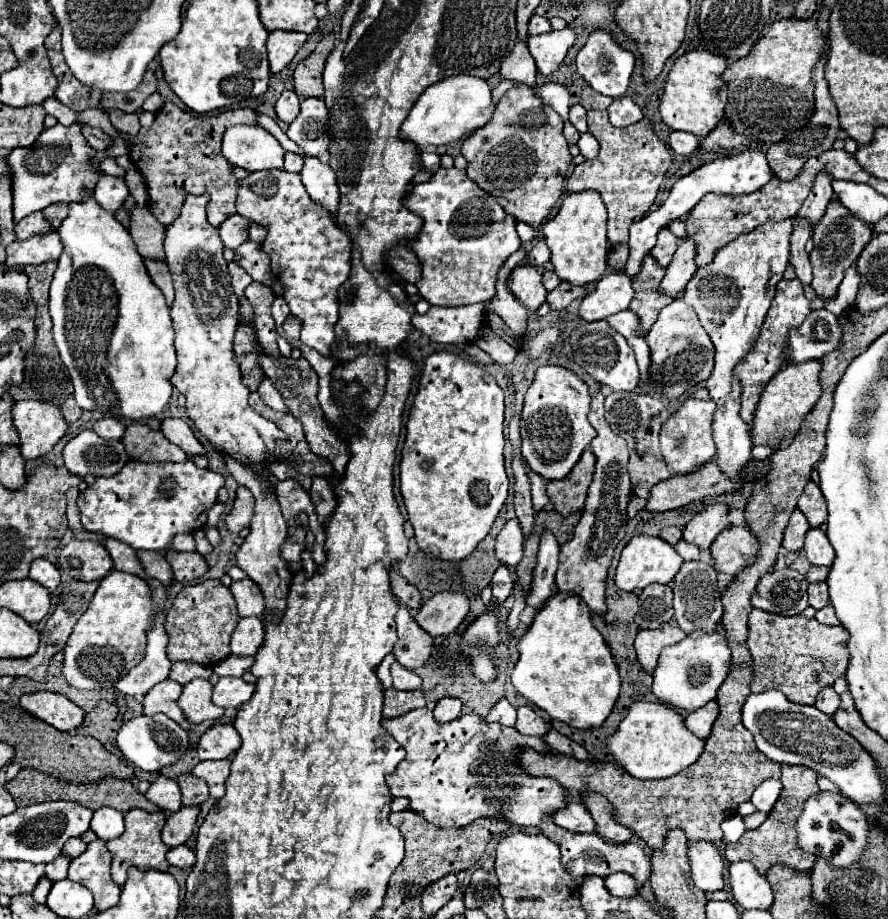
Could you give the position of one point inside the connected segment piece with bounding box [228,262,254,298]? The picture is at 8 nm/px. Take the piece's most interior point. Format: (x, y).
(240, 279)

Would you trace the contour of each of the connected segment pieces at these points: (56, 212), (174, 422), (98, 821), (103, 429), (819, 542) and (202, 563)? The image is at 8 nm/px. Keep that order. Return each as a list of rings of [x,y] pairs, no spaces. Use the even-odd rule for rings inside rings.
[[[64,202],[52,204],[52,206],[48,206],[48,208],[44,210],[44,216],[50,220],[50,226],[52,226],[54,230],[58,230],[60,222],[62,222],[62,220],[68,216],[68,206],[66,206]]]
[[[164,418],[162,424],[160,424],[160,430],[162,434],[176,446],[180,446],[188,456],[194,456],[194,454],[204,454],[204,448],[202,444],[196,440],[194,432],[190,430],[190,426],[180,420],[180,418]]]
[[[98,808],[94,812],[90,828],[94,830],[94,834],[98,838],[108,842],[108,840],[124,834],[124,816],[122,816],[122,812],[112,810],[112,808]]]
[[[114,416],[100,418],[100,420],[94,422],[94,432],[98,436],[102,436],[104,440],[120,440],[124,430],[126,430],[124,422],[120,418],[114,418]]]
[[[810,528],[806,534],[804,554],[814,566],[832,566],[834,550],[832,550],[832,544],[828,542],[826,532],[822,532],[820,528]]]
[[[166,552],[166,560],[170,562],[172,570],[174,570],[174,580],[188,584],[192,580],[198,580],[206,574],[208,570],[208,562],[204,556],[200,556],[198,552]]]

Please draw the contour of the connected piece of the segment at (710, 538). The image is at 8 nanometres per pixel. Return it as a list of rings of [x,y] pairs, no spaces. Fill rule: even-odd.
[[[722,502],[706,506],[686,524],[682,532],[684,540],[698,546],[700,550],[708,550],[710,544],[716,540],[716,536],[730,526],[728,512],[730,512],[730,506]]]

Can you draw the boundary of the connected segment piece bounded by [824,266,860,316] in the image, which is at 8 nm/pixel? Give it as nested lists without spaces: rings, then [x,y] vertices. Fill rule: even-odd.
[[[854,266],[854,278],[852,278],[852,280],[842,280],[836,298],[824,302],[824,308],[830,310],[832,314],[840,316],[842,310],[846,310],[848,306],[854,304],[854,298],[856,298],[856,294],[858,294],[858,284],[860,284],[860,274],[858,274],[858,270],[856,270],[856,266]]]

